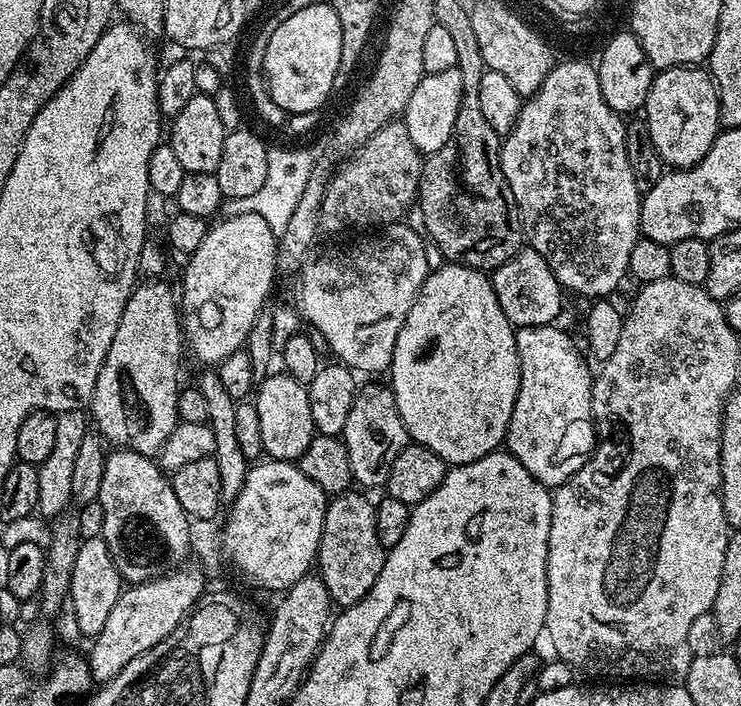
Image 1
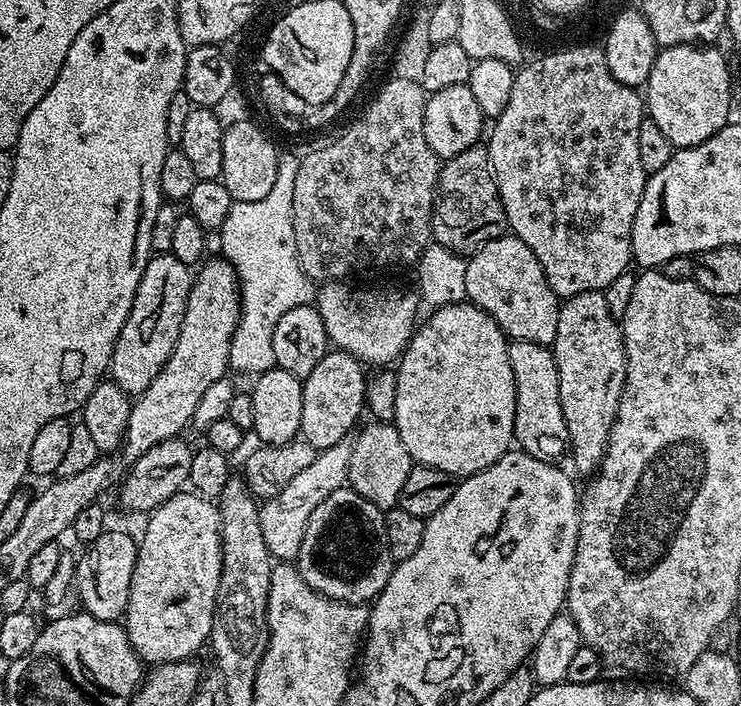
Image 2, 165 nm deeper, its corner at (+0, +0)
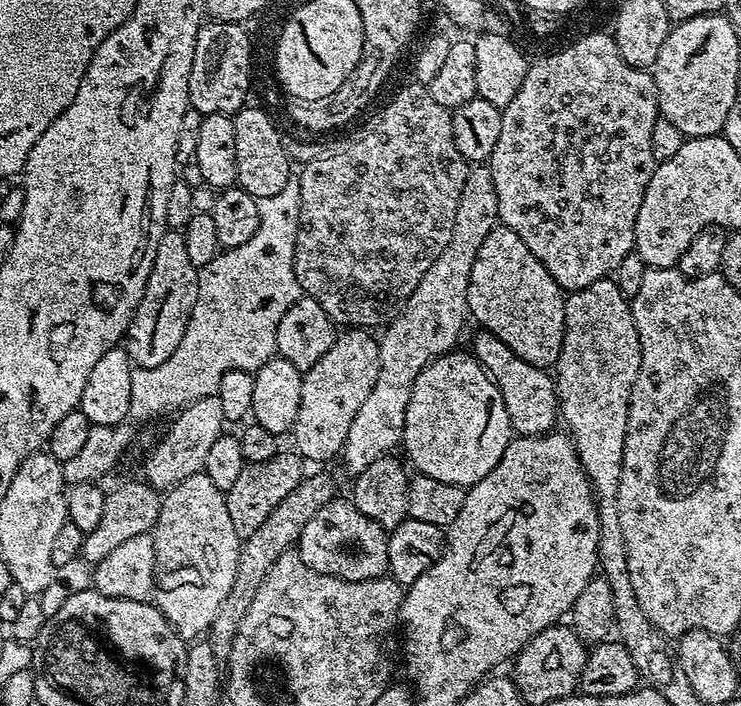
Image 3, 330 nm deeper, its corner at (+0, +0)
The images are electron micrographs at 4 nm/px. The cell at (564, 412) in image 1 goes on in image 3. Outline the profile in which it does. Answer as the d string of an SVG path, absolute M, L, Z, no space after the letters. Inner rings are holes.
M483 330L477 331L470 351L476 361L490 374L506 402L506 414L512 419L512 430L516 436L544 436L553 431L558 424L560 397L556 394L556 381L553 373L546 368L539 368L514 354L506 342L494 334Z

